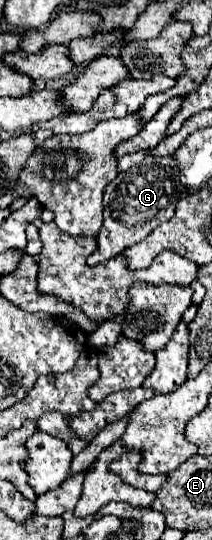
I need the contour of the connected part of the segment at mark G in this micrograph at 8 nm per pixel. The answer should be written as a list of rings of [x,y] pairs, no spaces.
[[[145,156],[141,164],[121,172],[109,186],[105,186],[103,196],[103,228],[97,234],[99,248],[87,258],[89,266],[107,262],[127,250],[129,246],[141,242],[151,230],[173,216],[175,204],[183,196],[179,180],[177,162],[173,156]]]

